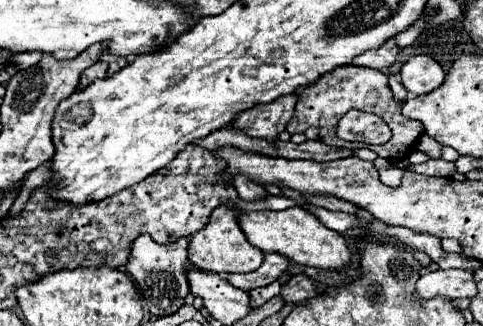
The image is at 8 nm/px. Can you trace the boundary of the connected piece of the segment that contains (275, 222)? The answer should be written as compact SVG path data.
M291 207L285 211L241 211L237 217L241 231L245 233L247 241L261 249L263 253L279 253L289 257L299 265L319 267L319 269L339 269L349 263L349 247L337 231L327 229L313 217L309 211L301 207Z

